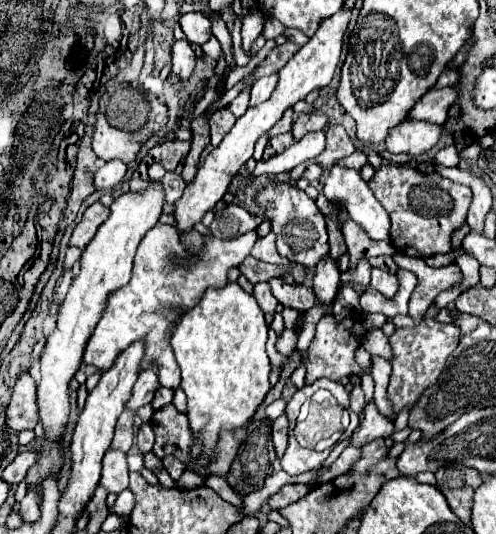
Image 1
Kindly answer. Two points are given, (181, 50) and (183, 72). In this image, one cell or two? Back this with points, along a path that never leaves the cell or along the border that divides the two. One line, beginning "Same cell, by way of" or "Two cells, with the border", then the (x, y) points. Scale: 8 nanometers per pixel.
Same cell, by way of (184, 71)

